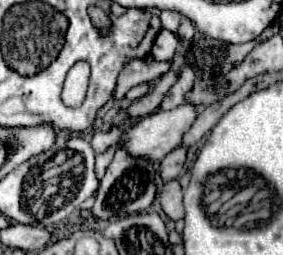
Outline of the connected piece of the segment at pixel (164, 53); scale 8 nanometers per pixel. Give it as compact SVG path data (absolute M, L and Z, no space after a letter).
M162 29L162 31L158 33L158 37L154 39L152 57L154 57L156 61L172 59L176 47L178 47L178 37L176 37L176 33L172 33L172 31L168 31L168 29Z

